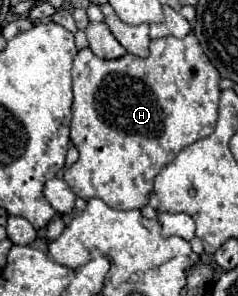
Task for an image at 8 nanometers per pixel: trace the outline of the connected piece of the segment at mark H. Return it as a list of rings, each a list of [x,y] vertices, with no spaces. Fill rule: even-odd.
[[[188,33],[184,39],[176,39],[172,35],[150,39],[146,59],[126,53],[124,57],[108,61],[96,57],[90,49],[82,49],[74,59],[72,79],[74,105],[70,139],[80,157],[70,169],[66,169],[64,181],[76,193],[76,197],[98,197],[114,209],[142,209],[148,205],[154,177],[162,171],[162,167],[172,163],[184,147],[208,137],[216,127],[220,73],[204,55],[194,33]]]

